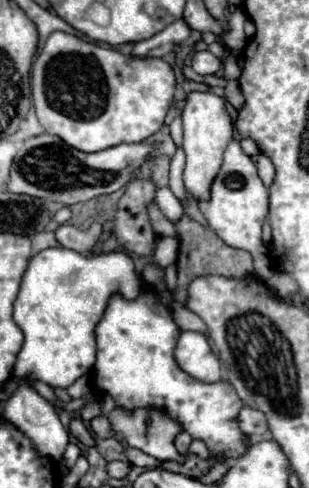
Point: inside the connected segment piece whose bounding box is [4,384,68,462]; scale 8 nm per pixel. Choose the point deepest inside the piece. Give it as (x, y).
(32, 415)

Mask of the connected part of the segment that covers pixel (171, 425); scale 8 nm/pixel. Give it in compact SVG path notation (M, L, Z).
M114 408L108 414L110 420L144 420L144 424L128 430L126 444L130 448L138 448L158 460L174 460L178 464L184 462L184 456L176 450L174 438L184 430L176 418L170 418L162 408Z

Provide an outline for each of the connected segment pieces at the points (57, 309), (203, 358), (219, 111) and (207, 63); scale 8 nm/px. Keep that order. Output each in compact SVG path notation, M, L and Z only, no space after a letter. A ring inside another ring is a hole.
M48 248L38 252L22 278L22 286L18 298L14 302L14 322L24 332L24 346L18 352L18 360L14 366L14 376L40 380L52 388L68 388L80 376L88 374L94 368L96 360L96 336L94 328L100 322L108 298L114 292L120 292L124 298L136 298L140 292L142 280L134 270L134 262L126 252L110 252L110 254L94 254L82 256L68 248Z
M182 332L174 348L176 364L194 380L212 384L222 378L220 360L212 352L208 338L200 332Z
M190 92L186 98L186 106L182 112L182 126L184 126L184 142L182 148L186 152L186 166L184 166L184 188L190 196L198 200L210 198L210 186L222 166L222 154L232 140L234 126L226 112L224 98L212 92Z
M208 50L206 52L194 52L192 68L194 68L194 72L208 76L208 74L214 74L220 68L220 60L214 54L210 54Z

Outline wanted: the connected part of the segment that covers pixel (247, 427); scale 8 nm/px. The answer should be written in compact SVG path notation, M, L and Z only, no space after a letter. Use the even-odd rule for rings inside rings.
M242 408L238 414L238 424L246 436L262 436L268 432L268 422L264 420L264 414L254 408Z

